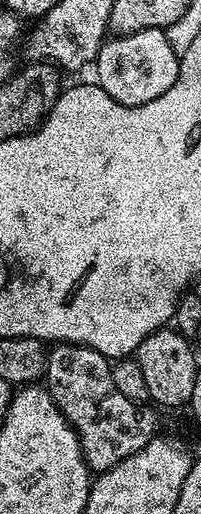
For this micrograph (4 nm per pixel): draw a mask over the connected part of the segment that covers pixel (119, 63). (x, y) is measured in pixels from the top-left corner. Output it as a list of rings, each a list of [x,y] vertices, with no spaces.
[[[142,29],[138,33],[108,37],[94,62],[95,82],[123,107],[141,107],[154,97],[162,97],[178,77],[180,56],[170,49],[167,30]]]

